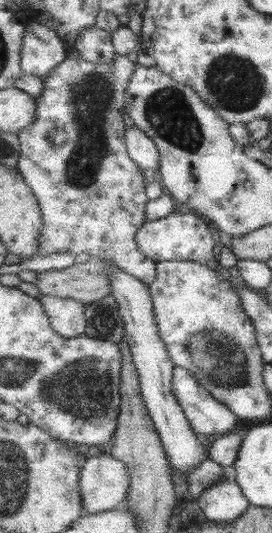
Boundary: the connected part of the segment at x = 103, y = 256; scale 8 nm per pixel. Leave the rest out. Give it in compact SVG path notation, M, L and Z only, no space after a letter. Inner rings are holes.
M117 55L108 63L95 64L89 62L83 57L78 59L67 57L61 64L58 64L48 75L44 76L45 90L42 90L38 103L38 114L35 122L32 122L20 132L19 138L22 142L22 157L19 159L19 172L27 181L27 184L34 190L35 196L38 198L39 204L42 207L43 230L40 240L40 254L49 256L57 252L71 252L79 254L80 252L87 253L91 259L104 262L112 262L125 272L132 274L135 278L151 284L155 282L157 276L157 262L155 259L149 258L138 245L139 229L148 220L146 215L147 203L149 198L145 193L145 180L143 179L142 169L135 164L134 159L130 157L130 152L126 145L126 129L123 115L126 110L127 91L130 86L131 77L134 76L136 62L130 59L128 55Z

